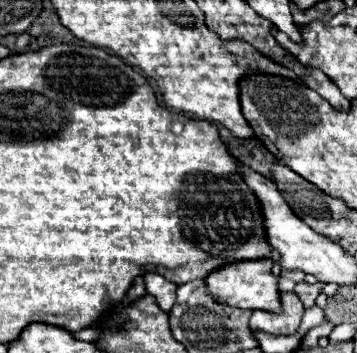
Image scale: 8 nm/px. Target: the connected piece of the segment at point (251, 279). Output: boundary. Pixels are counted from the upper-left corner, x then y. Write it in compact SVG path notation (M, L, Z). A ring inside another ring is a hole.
M240 260L240 264L226 264L224 268L210 272L204 278L204 284L216 300L222 304L244 308L244 310L266 310L266 312L282 312L280 308L280 290L276 284L276 276L270 272L272 260Z

